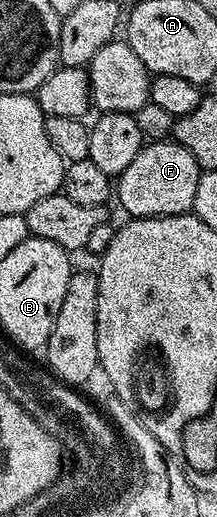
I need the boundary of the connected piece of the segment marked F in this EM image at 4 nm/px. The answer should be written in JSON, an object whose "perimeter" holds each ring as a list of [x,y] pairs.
{"perimeter":[[[150,141],[143,146],[140,153],[136,153],[132,165],[124,169],[124,173],[116,179],[116,203],[127,211],[127,216],[136,219],[155,219],[161,215],[185,215],[193,212],[198,188],[200,168],[196,157],[188,153],[178,143],[173,141]]]}

